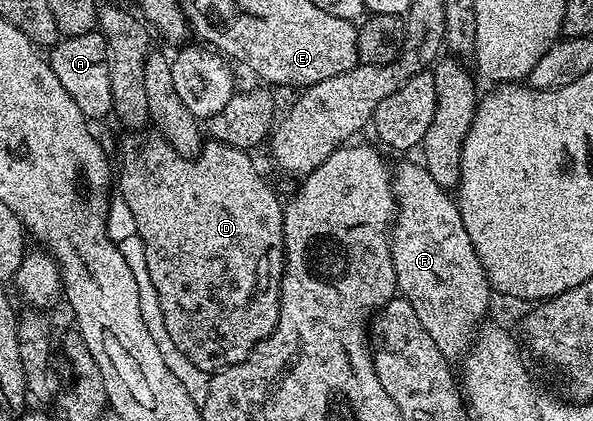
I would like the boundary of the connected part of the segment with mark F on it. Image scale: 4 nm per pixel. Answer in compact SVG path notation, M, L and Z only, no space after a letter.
M421 164L404 166L393 178L392 188L396 194L398 230L395 233L393 230L389 239L397 292L414 304L414 313L420 323L424 323L424 331L432 335L432 343L440 347L447 361L457 362L467 352L476 333L474 327L490 305L490 280L486 278L486 272L472 247L472 241L468 239L468 231L462 222L457 200L451 194L450 197L446 194L449 192L438 185L436 179L432 179L426 168Z

